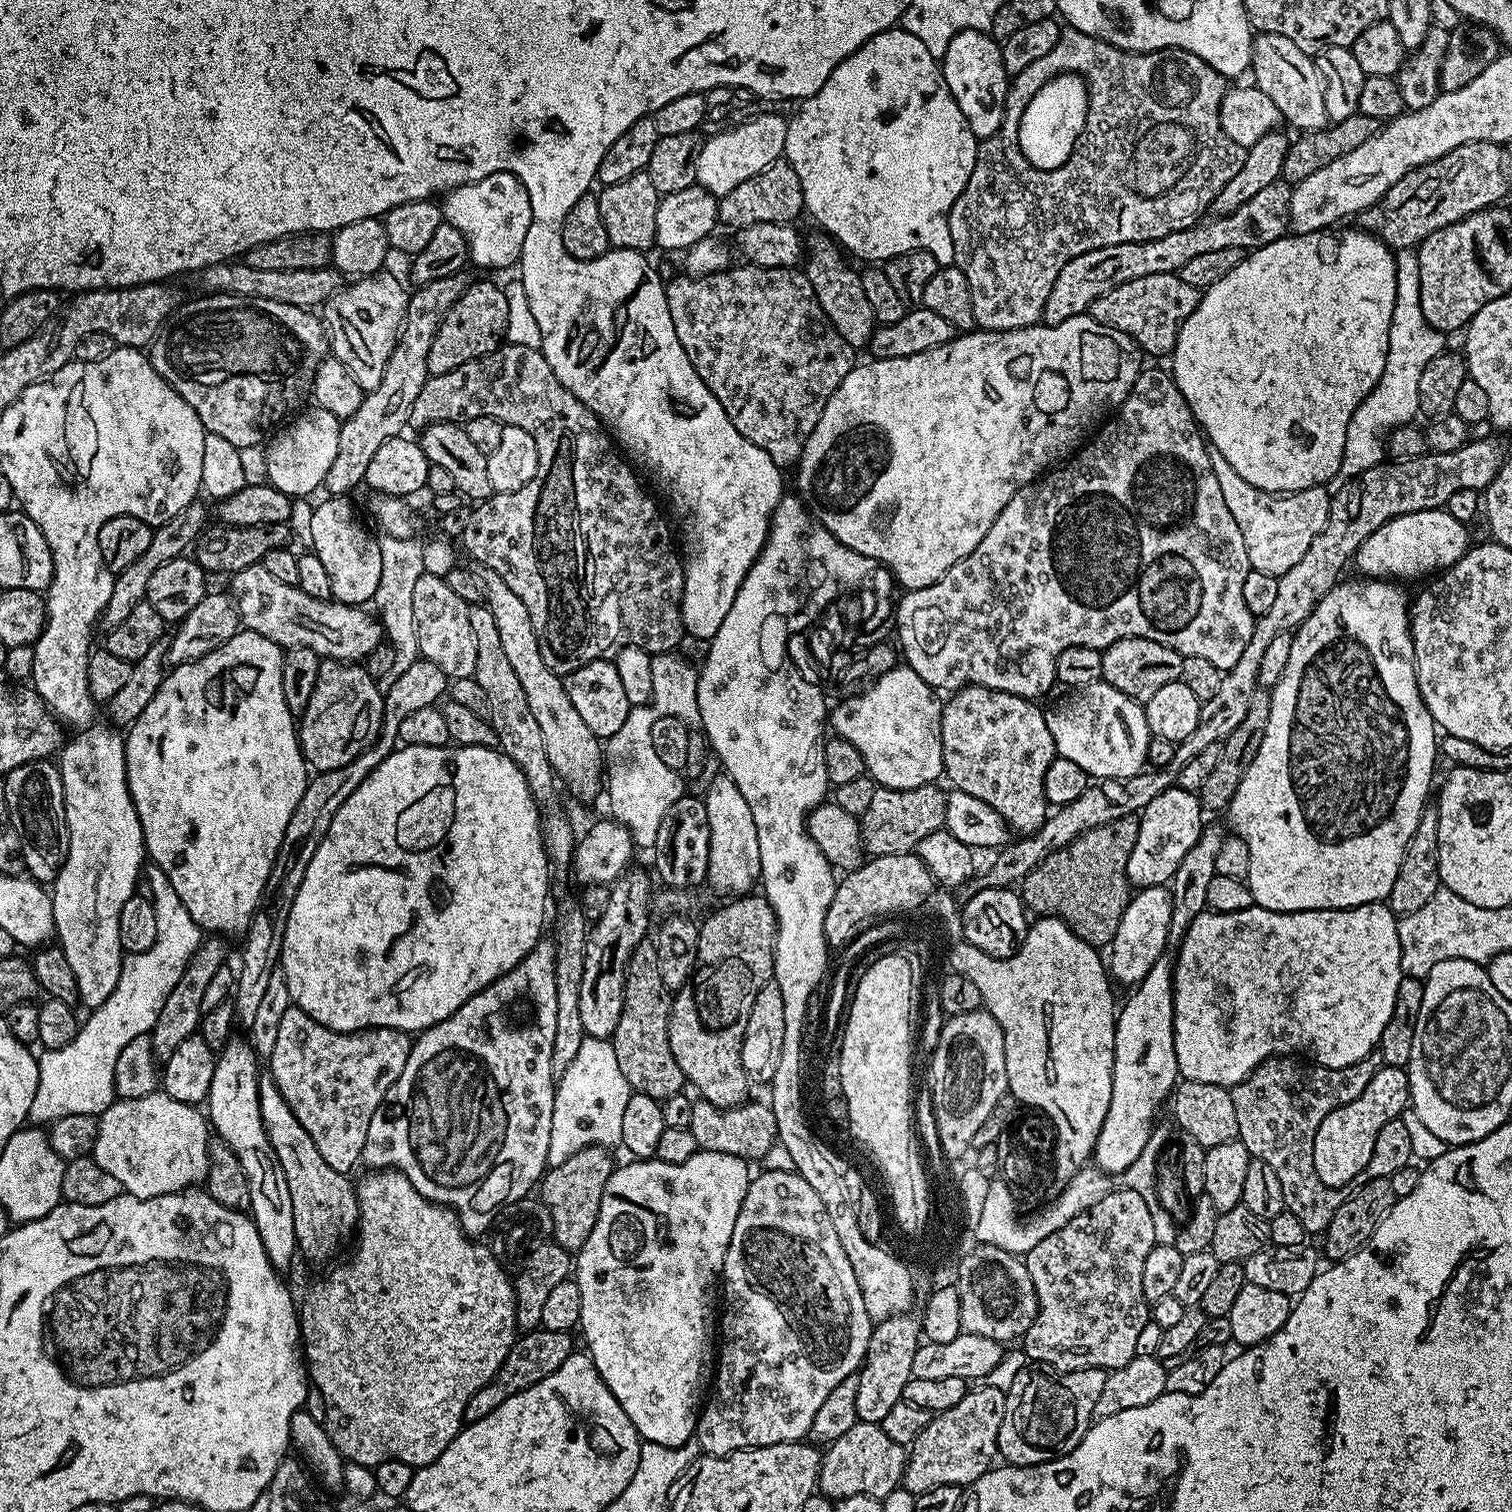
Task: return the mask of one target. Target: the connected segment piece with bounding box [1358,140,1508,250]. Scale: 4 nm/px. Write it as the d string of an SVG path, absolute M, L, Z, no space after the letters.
M1485 140L1450 150L1429 164L1410 170L1378 202L1359 213L1359 227L1376 236L1393 250L1412 250L1423 240L1443 228L1449 228L1470 214L1501 203L1508 192L1508 176L1504 173L1505 149Z

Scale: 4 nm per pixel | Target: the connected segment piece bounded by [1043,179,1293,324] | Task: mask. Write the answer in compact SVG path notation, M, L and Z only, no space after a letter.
M1278 179L1270 186L1265 186L1263 190L1258 190L1258 194L1250 198L1250 202L1238 206L1238 210L1225 216L1213 215L1212 220L1201 219L1191 228L1166 234L1166 238L1135 240L1118 246L1102 246L1086 254L1078 254L1078 258L1070 258L1070 262L1062 266L1050 290L1050 298L1046 298L1043 323L1061 324L1066 322L1066 318L1085 315L1091 309L1094 298L1114 290L1114 286L1122 286L1122 282L1130 282L1134 278L1146 278L1146 274L1179 273L1180 268L1186 266L1186 261L1195 258L1197 254L1207 254L1210 250L1227 248L1251 250L1274 242L1289 231L1288 211L1292 189L1293 185Z

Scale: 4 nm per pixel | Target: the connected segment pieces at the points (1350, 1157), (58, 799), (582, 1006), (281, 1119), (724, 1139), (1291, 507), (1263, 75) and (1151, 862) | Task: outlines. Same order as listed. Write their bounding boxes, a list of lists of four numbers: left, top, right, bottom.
[[1314,1067,1410,1188],[6,759,68,882],[578,866,652,1040],[258,1074,360,1264],[689,1098,778,1162],[1212,451,1332,577],[1250,33,1329,133],[1126,786,1202,889]]

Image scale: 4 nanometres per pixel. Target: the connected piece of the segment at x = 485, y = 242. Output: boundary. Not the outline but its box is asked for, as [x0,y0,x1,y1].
[442,172,532,268]

